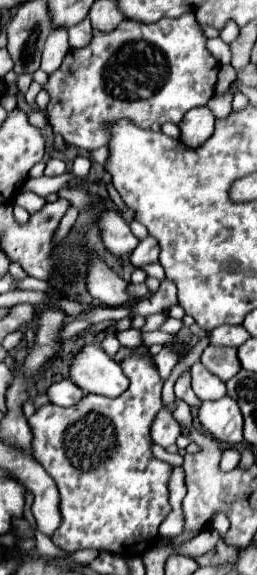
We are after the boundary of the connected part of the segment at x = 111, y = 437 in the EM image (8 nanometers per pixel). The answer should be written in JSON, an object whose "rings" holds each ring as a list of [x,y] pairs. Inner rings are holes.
{"rings":[[[131,354],[119,364],[123,368],[123,374],[129,378],[129,388],[121,396],[107,398],[99,394],[85,394],[77,406],[63,408],[55,404],[45,404],[29,418],[35,436],[35,458],[55,480],[57,490],[61,494],[59,510],[63,516],[63,524],[55,532],[53,542],[65,552],[75,552],[79,548],[97,548],[119,554],[123,558],[141,556],[157,540],[157,528],[171,512],[167,500],[167,480],[171,466],[163,460],[157,460],[151,452],[151,424],[163,406],[163,382],[159,378],[151,354]]]}

